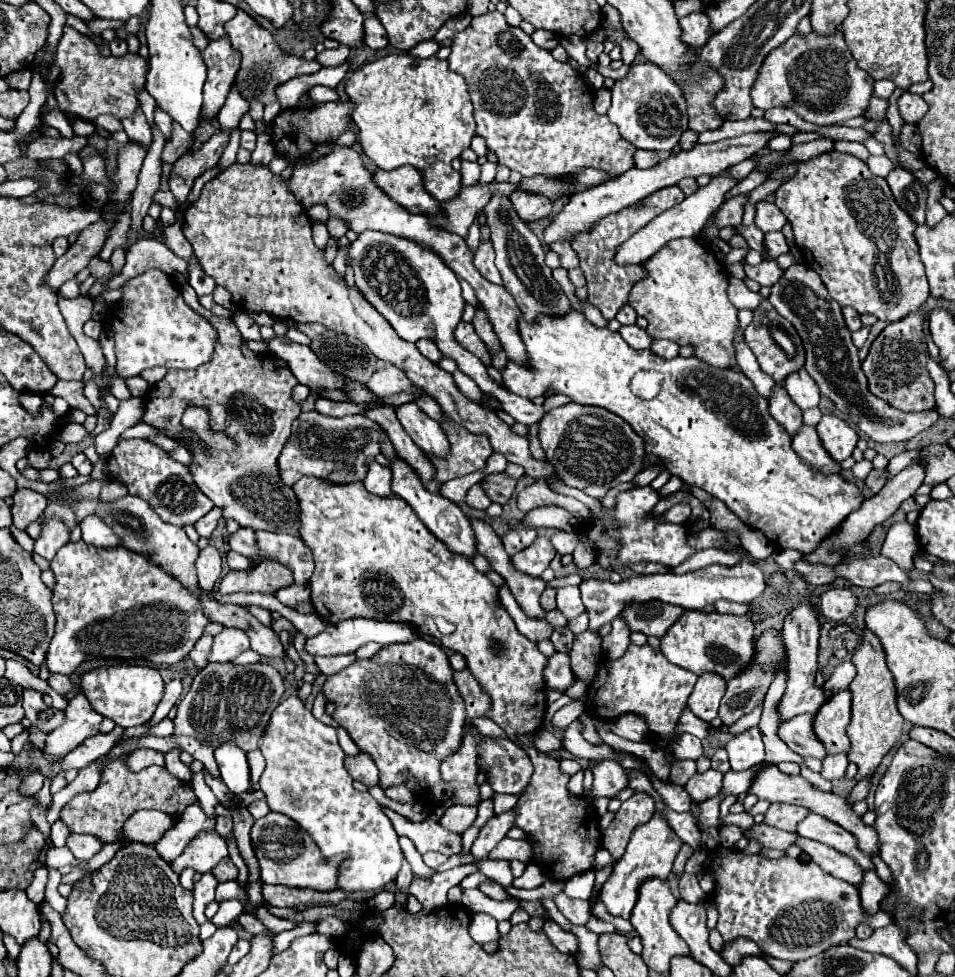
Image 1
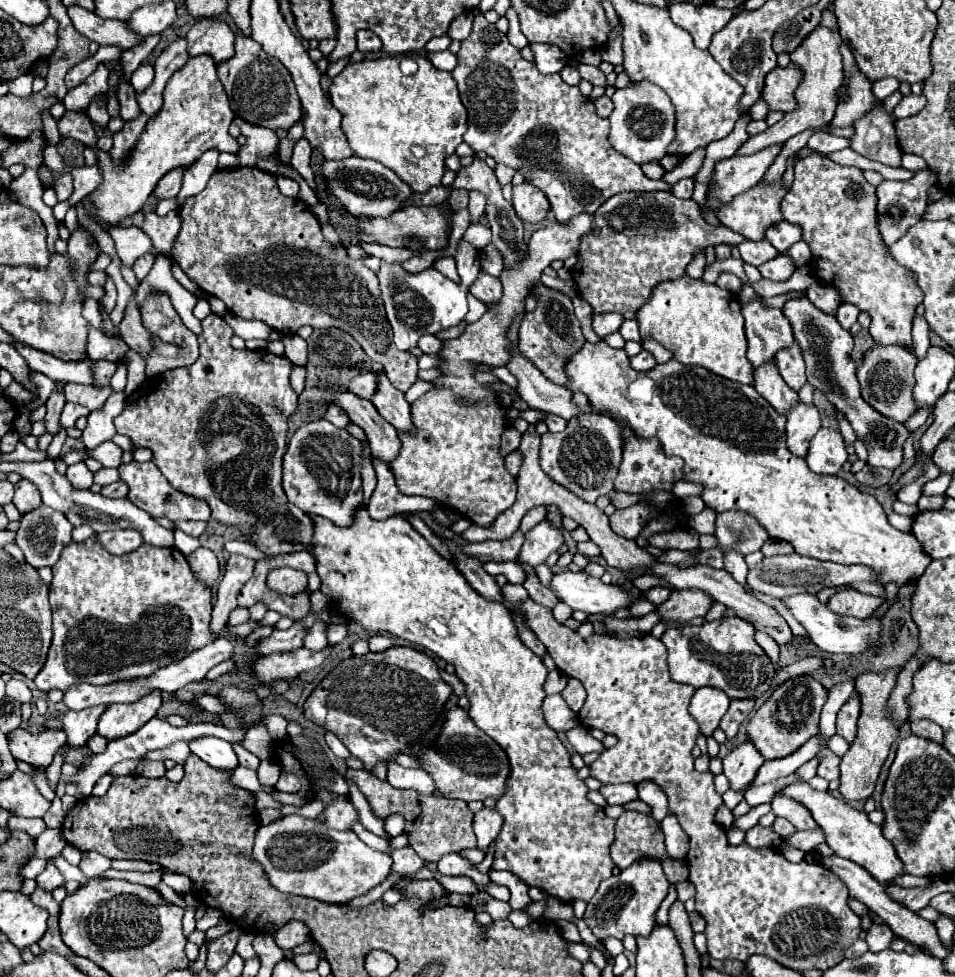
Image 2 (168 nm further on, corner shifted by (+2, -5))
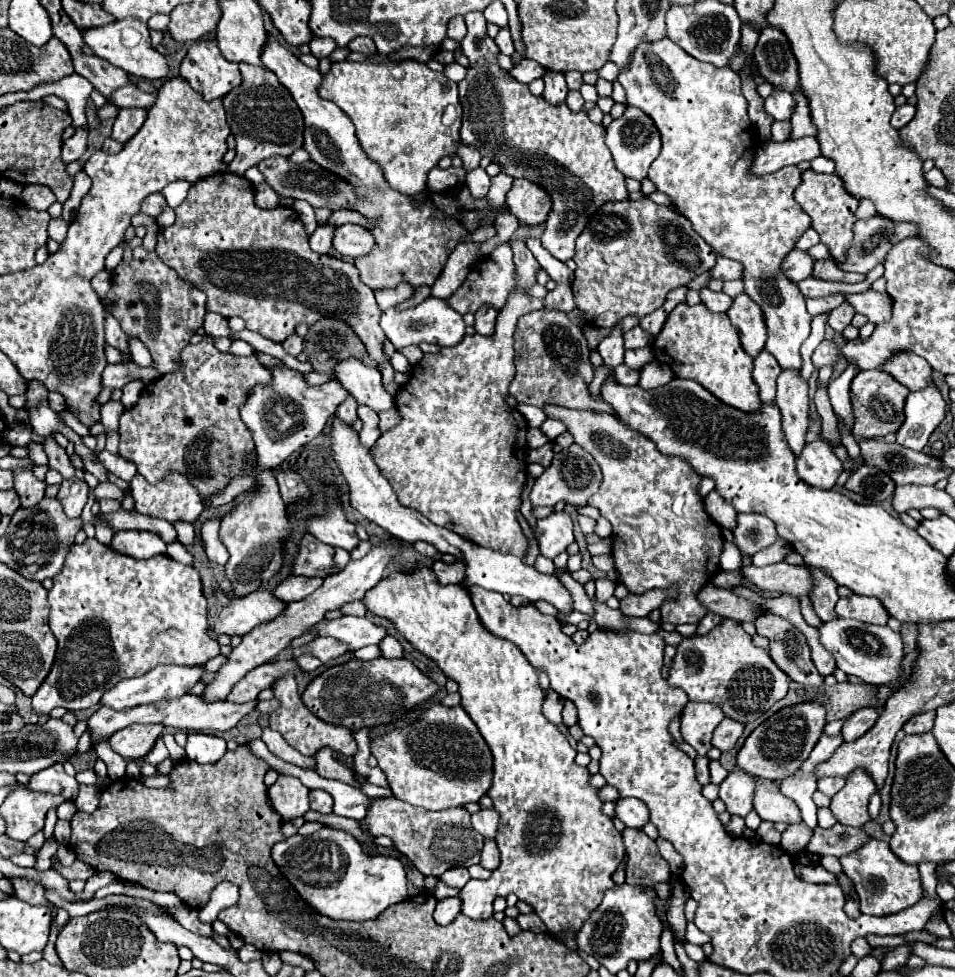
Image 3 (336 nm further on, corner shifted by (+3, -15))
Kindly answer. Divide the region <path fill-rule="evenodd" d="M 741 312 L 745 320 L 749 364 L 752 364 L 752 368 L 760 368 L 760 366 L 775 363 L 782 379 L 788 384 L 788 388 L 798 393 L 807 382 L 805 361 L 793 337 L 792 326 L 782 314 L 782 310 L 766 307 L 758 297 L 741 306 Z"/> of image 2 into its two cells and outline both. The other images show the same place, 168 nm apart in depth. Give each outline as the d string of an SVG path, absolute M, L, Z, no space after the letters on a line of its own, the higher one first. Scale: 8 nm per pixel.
M758 297L741 306L741 312L752 368L773 364L780 350L795 343L792 326L781 309L766 307Z
M796 342L792 346L780 350L774 363L782 379L793 392L798 393L806 385L805 361Z

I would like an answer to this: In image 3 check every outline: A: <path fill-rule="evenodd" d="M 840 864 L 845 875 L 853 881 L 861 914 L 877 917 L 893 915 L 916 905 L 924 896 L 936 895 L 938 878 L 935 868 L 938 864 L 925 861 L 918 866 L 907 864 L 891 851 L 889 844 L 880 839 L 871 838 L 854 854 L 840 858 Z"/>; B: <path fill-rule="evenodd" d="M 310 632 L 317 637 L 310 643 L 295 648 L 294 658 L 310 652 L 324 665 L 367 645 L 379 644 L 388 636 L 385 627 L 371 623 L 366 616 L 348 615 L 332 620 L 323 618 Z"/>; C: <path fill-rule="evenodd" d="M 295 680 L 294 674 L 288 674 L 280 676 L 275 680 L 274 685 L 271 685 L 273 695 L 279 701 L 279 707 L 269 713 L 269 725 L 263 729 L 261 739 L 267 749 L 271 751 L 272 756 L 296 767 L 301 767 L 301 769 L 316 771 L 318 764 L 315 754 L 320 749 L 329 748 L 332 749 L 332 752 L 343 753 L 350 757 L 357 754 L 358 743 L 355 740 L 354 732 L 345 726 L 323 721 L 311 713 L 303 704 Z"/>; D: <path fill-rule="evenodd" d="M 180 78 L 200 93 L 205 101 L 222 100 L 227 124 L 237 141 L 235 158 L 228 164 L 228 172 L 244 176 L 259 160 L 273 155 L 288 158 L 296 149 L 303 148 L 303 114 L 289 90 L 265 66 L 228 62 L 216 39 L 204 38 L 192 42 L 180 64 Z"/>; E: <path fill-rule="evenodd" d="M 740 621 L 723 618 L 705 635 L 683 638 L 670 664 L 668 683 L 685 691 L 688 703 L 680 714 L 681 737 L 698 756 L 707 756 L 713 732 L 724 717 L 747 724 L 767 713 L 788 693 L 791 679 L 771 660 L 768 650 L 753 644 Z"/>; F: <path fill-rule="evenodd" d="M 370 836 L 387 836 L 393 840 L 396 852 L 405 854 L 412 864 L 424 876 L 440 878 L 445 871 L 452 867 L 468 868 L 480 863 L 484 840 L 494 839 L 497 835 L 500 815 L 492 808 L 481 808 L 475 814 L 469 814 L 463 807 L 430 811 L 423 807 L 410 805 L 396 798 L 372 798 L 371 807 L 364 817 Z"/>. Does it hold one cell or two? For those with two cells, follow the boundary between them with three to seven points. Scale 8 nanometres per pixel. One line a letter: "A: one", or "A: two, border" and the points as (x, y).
A: two, border (918, 866), (920, 881), (924, 895)
B: two, border (317, 635), (336, 637), (344, 642), (350, 651)
C: two, border (268, 727), (276, 730), (301, 753), (314, 756)
D: two, border (239, 64), (241, 81), (222, 99)
E: two, border (689, 700), (711, 702), (725, 716)
F: two, border (471, 814), (471, 826), (484, 839)

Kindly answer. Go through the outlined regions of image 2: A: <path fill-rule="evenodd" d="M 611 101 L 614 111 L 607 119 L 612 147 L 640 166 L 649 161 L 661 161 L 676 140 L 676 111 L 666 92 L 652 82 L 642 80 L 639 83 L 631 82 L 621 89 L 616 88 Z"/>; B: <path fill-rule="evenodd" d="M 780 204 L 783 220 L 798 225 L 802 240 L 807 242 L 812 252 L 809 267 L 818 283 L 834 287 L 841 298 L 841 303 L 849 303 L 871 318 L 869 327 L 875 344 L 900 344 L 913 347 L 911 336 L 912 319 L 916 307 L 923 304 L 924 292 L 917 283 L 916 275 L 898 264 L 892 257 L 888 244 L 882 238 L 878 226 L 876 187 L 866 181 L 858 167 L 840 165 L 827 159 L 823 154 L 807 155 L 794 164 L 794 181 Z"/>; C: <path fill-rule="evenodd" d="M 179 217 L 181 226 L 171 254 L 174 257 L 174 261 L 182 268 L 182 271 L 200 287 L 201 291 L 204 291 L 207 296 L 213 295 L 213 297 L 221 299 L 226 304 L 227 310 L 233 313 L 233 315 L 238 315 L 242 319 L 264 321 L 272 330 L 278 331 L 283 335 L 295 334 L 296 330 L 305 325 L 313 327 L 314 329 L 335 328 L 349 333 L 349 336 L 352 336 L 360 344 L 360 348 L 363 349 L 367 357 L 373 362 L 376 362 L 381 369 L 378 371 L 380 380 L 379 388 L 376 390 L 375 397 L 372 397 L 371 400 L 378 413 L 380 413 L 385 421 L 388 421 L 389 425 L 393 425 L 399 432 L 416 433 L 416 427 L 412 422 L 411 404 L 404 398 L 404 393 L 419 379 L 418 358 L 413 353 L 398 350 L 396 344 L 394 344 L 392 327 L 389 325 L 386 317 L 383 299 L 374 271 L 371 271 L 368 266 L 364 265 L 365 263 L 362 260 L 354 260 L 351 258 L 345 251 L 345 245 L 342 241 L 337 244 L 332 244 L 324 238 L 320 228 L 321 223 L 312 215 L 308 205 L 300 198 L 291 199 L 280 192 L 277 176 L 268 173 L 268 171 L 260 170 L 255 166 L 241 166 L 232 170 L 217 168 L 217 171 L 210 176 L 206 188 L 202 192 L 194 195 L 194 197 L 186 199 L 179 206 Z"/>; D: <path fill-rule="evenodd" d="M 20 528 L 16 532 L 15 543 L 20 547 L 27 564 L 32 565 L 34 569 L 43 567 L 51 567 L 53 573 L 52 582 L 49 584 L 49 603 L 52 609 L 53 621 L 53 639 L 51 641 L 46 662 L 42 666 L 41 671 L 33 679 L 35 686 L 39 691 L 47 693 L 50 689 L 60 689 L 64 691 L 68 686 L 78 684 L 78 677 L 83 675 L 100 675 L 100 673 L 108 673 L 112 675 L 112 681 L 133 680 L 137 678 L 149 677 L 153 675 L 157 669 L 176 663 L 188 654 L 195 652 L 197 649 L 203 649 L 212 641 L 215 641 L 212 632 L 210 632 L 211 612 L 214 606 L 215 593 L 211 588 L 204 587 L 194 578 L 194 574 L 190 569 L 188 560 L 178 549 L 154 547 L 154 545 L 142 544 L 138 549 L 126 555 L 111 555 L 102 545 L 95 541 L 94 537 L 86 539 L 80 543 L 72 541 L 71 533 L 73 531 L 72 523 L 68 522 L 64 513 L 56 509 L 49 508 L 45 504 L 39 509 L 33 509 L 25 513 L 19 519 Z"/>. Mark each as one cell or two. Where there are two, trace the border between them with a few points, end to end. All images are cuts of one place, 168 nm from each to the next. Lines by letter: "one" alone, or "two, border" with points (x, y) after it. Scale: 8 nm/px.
A: one
B: one
C: two, border (381, 370), (389, 382), (403, 393)
D: two, border (71, 542), (68, 542), (63, 547), (52, 567)

